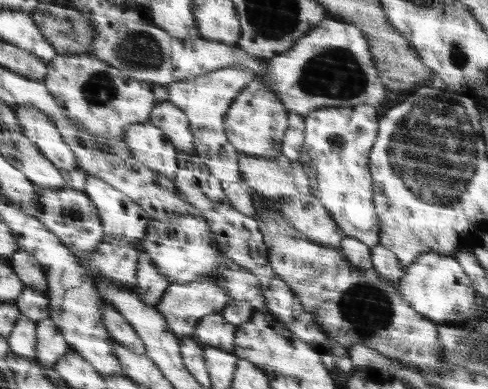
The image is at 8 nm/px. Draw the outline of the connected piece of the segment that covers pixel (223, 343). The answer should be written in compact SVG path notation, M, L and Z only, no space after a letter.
M216 312L200 320L200 323L196 326L194 338L201 345L232 352L235 347L236 332L236 327L227 323L221 313Z

